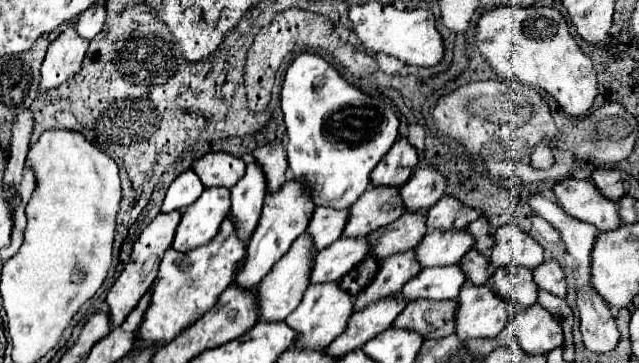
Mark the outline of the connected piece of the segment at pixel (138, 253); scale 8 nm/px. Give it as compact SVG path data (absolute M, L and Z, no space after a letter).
M170 212L170 214L158 214L146 228L144 232L140 234L140 238L134 242L134 250L132 250L132 260L124 272L120 274L120 278L114 282L114 286L110 288L108 296L106 296L106 304L110 308L110 326L120 326L126 316L134 310L134 306L138 304L138 300L144 296L144 292L148 292L148 284L152 284L152 276L156 276L156 268L164 256L164 252L172 246L172 240L174 240L174 232L176 232L176 226L180 222L180 212Z

